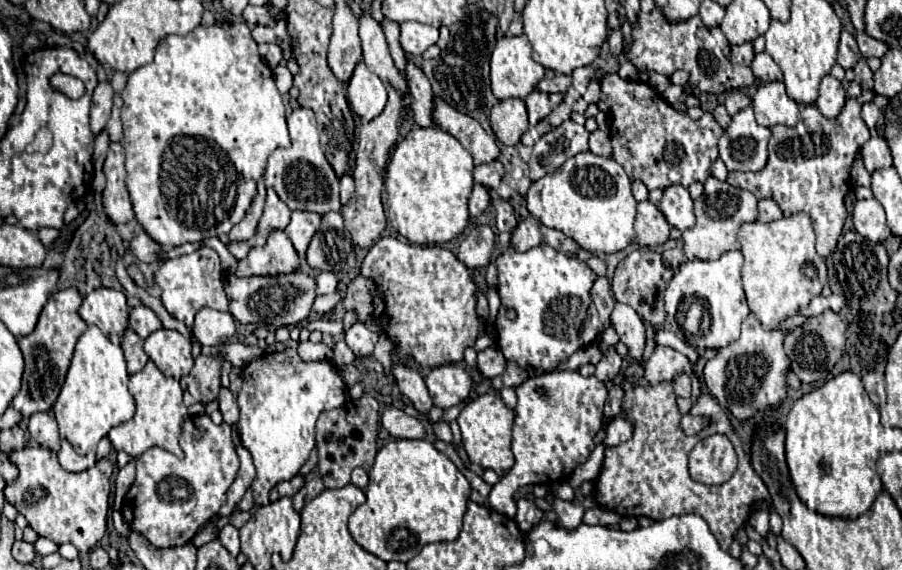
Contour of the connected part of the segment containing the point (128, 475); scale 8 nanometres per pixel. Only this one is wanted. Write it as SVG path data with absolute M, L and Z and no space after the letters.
M129 461L123 469L119 469L117 473L117 481L115 481L115 509L119 509L121 505L121 499L125 497L125 493L129 491L129 485L133 485L133 477L137 475L137 469L135 469L135 461Z

